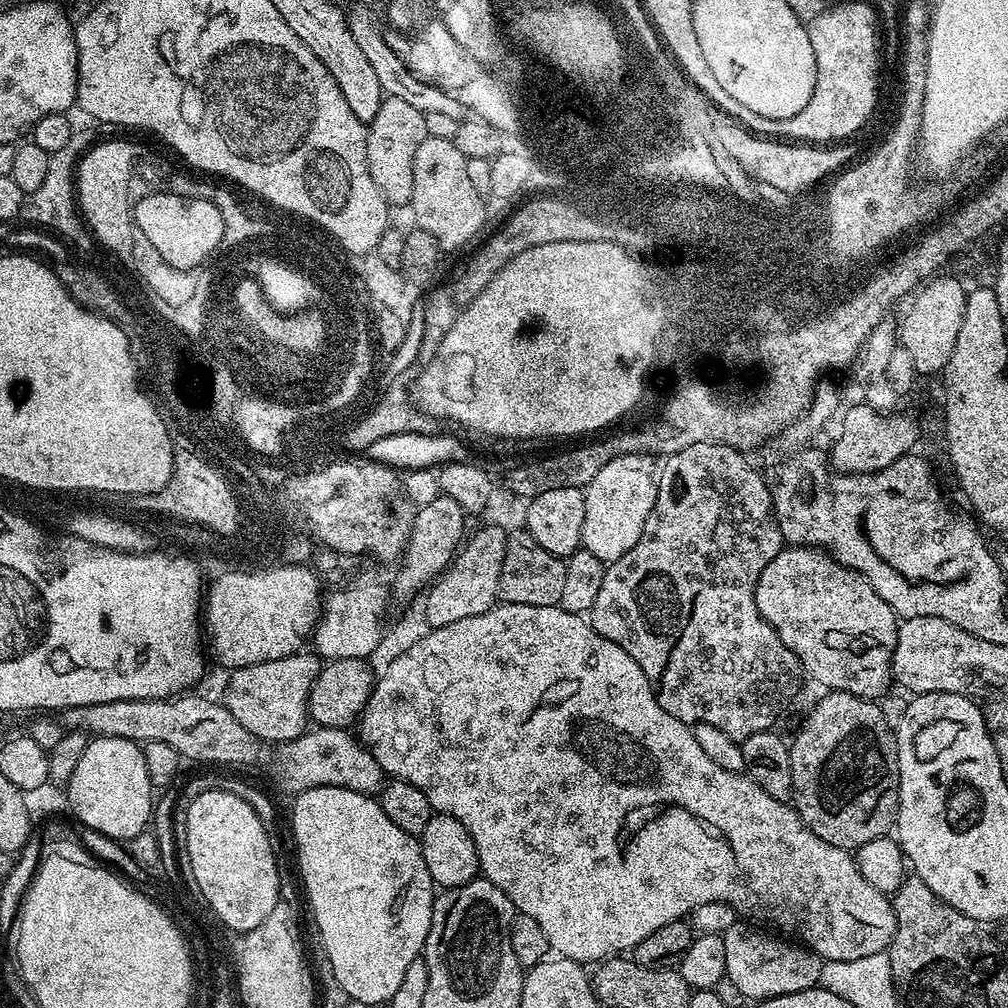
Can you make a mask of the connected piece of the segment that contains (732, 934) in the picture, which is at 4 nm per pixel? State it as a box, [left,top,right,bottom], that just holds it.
[724,922,823,1002]

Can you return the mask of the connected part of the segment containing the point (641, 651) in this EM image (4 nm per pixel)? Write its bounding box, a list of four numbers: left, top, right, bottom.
[590,442,802,734]

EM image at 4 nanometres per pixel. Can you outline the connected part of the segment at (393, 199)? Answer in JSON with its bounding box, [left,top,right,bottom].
[366,95,429,206]

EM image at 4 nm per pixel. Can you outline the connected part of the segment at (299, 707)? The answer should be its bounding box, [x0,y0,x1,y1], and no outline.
[222,650,321,746]

